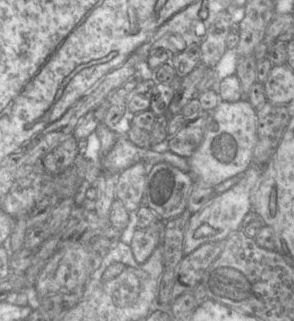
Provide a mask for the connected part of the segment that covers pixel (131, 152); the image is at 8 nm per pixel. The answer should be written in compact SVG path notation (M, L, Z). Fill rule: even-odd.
M118 136L112 149L102 157L103 172L120 174L125 169L139 162L146 164L169 163L185 173L190 173L188 158L181 157L172 151L155 152L151 148L134 145L127 136Z

